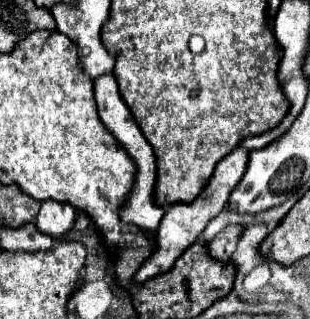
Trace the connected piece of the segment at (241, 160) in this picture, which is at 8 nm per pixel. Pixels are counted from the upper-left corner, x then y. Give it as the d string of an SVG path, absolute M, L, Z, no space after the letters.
M239 145L235 151L231 151L225 159L221 159L217 163L213 179L209 181L209 185L201 191L201 195L193 203L173 203L171 207L167 207L167 213L163 215L159 229L157 229L157 237L155 237L157 249L137 271L137 275L135 275L137 283L169 271L175 265L175 261L185 253L185 249L191 247L201 237L207 223L225 209L225 203L229 203L229 191L233 191L233 187L241 181L241 175L245 173L247 161L249 161L249 151L245 151L245 147Z

